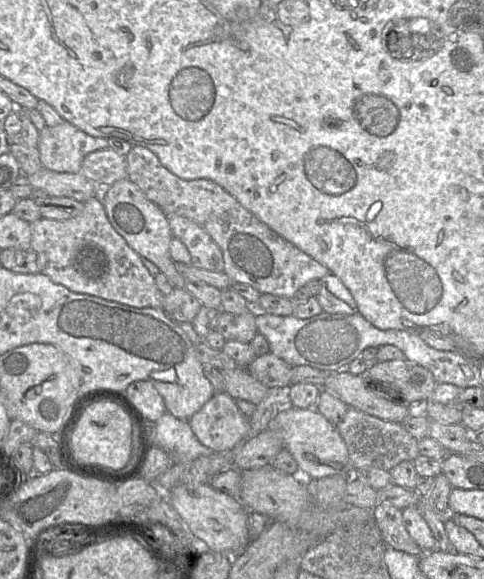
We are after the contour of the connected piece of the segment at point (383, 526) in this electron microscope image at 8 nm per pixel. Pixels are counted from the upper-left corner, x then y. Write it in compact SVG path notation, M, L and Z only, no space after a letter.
M378 503L372 509L372 515L385 547L418 557L423 555L423 550L410 537L404 526L402 510L392 504Z

